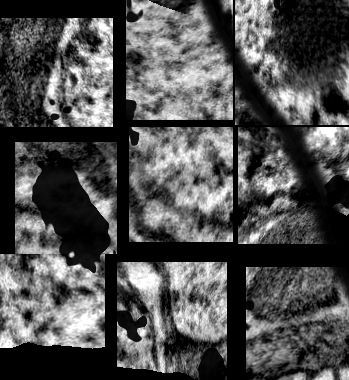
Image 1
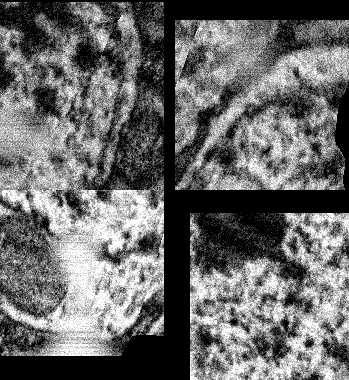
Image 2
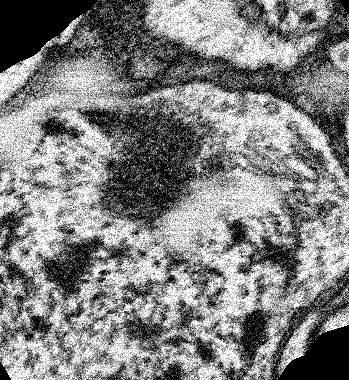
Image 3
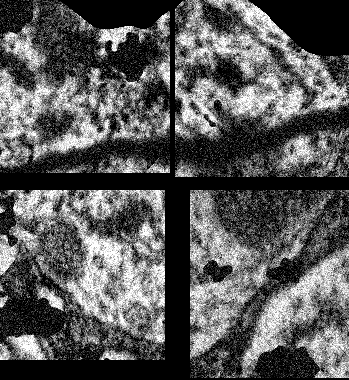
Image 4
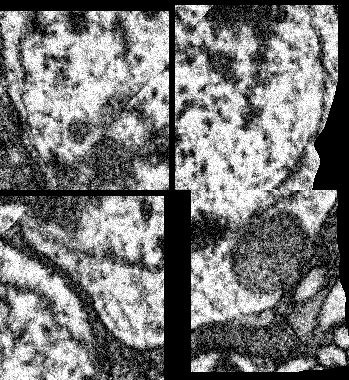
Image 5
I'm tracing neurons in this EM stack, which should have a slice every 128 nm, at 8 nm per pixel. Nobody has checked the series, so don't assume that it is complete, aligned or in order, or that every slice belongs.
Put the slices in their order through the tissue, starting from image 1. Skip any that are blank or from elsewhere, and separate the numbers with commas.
1, 2, 5, 4, 3

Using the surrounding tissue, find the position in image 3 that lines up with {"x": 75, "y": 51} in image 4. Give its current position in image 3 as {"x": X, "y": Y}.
{"x": 82, "y": 354}

